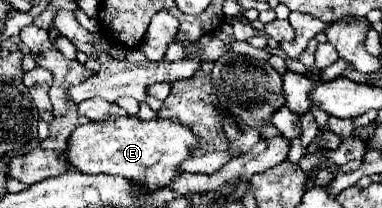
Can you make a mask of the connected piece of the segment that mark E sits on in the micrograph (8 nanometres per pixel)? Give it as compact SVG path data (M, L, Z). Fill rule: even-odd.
M107 116L103 122L89 122L85 126L77 126L67 140L65 160L73 170L83 174L113 174L123 176L127 180L135 180L135 184L143 184L143 188L163 188L167 186L179 172L179 164L187 160L191 150L197 146L197 136L191 134L189 128L179 124L177 120L141 120L137 116Z

